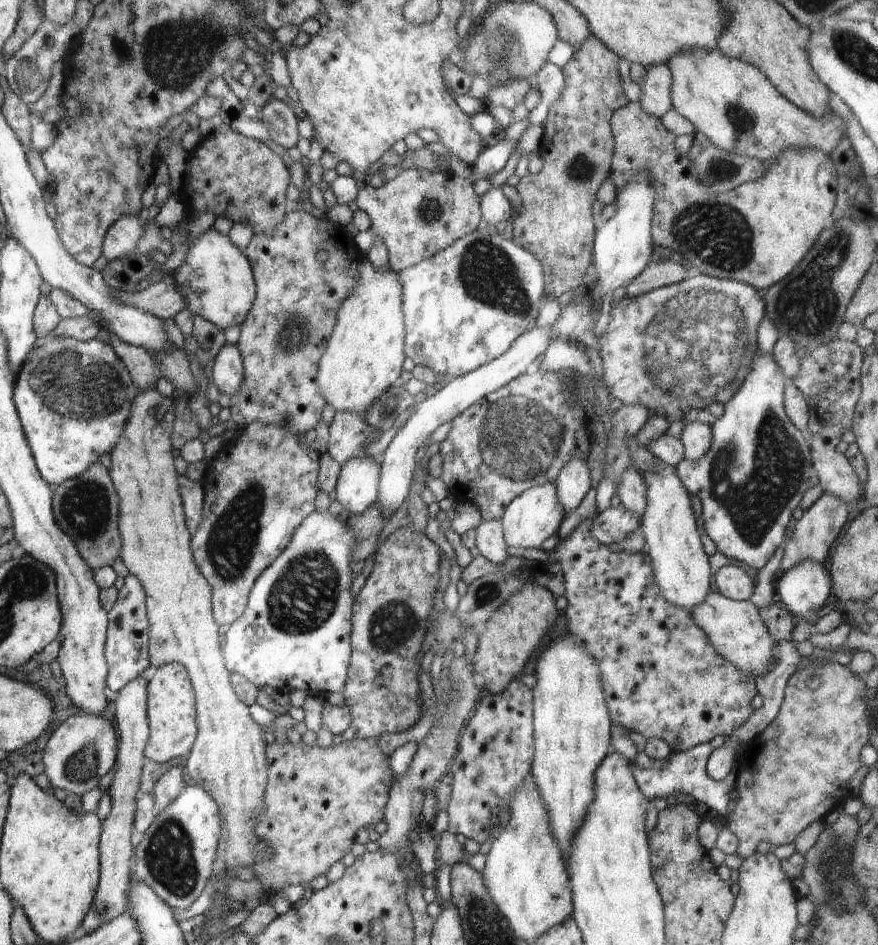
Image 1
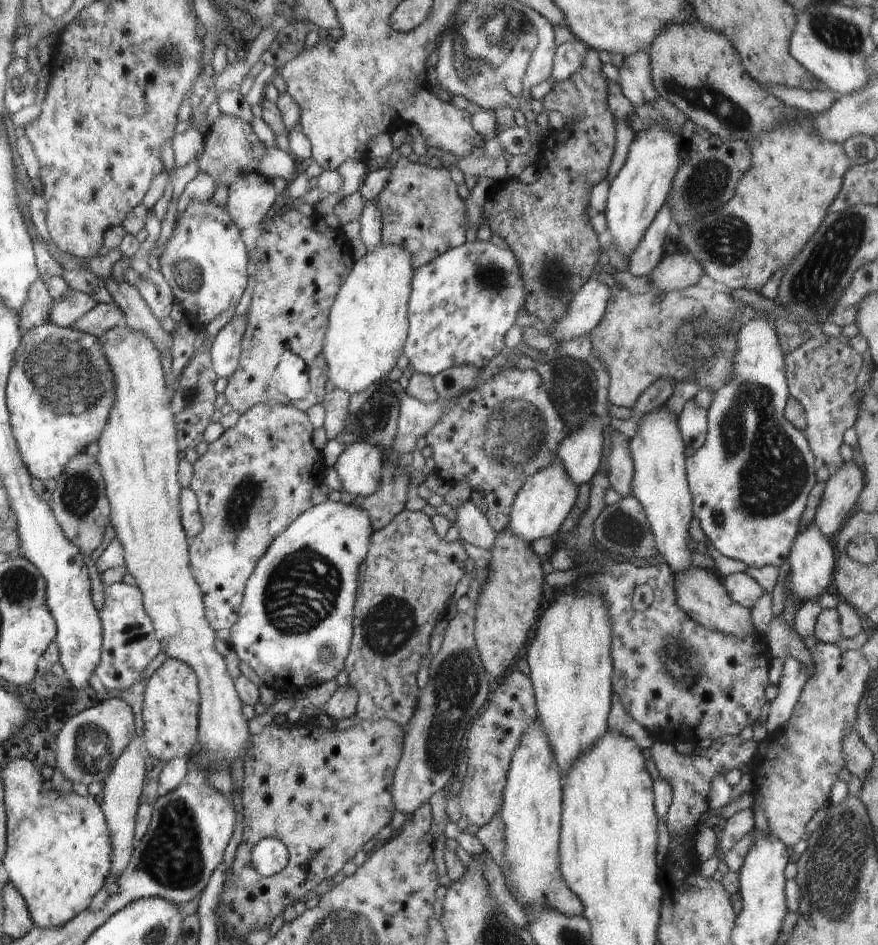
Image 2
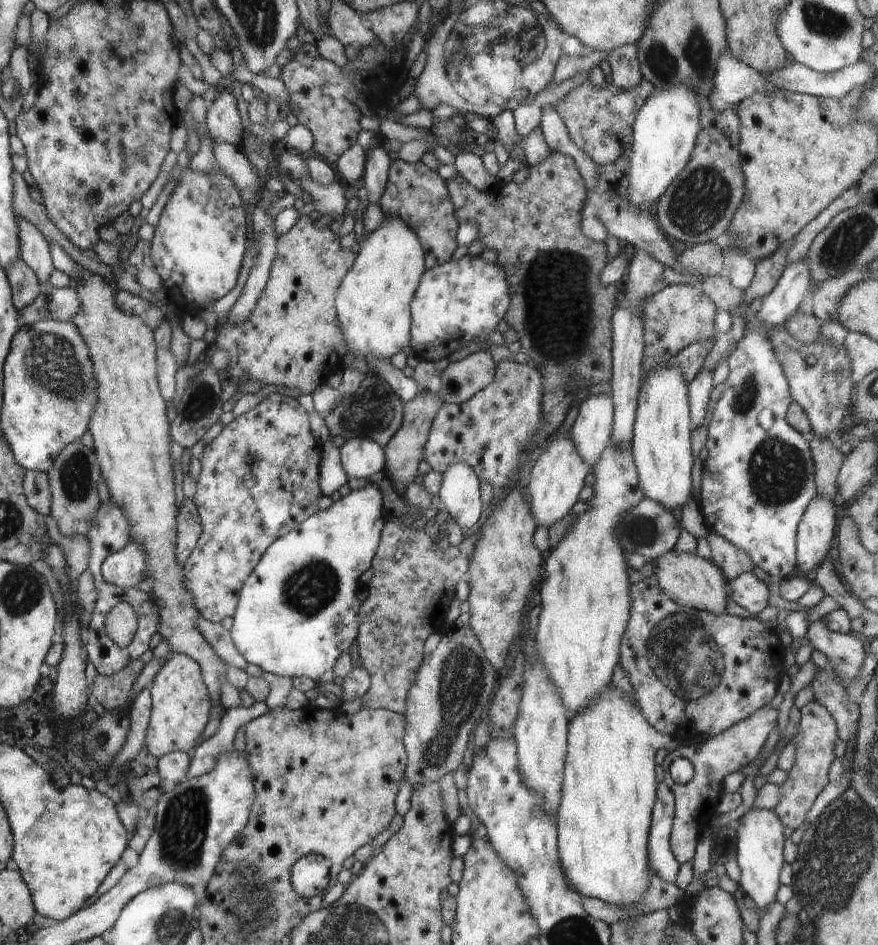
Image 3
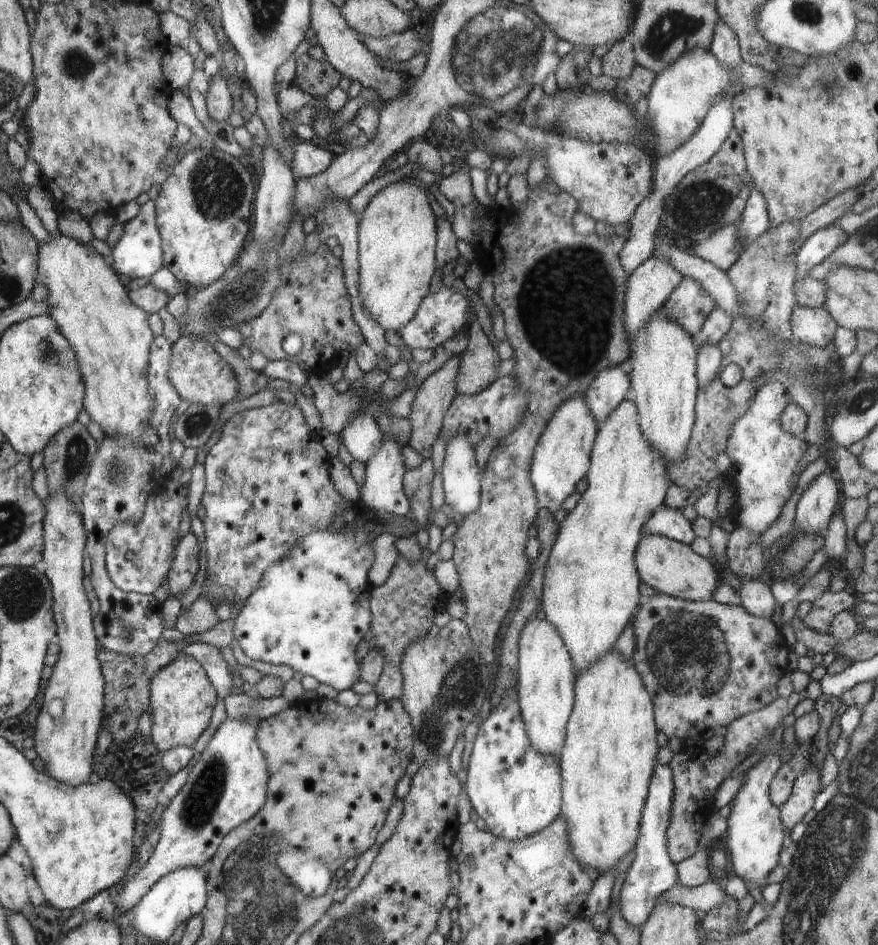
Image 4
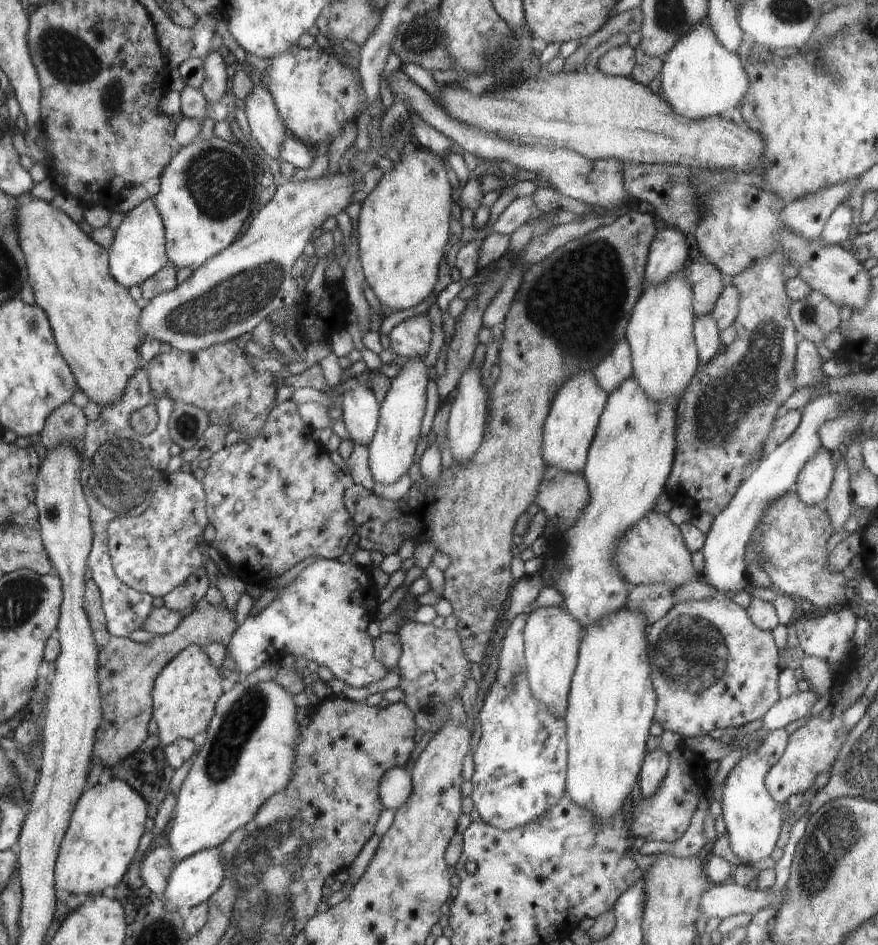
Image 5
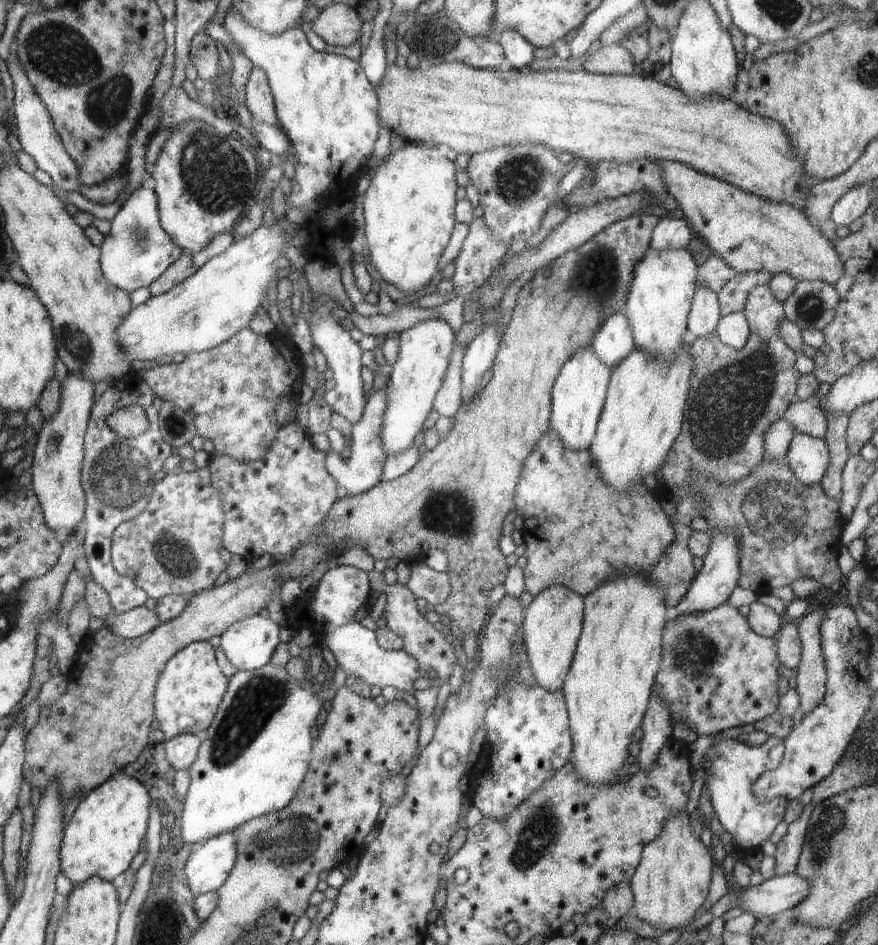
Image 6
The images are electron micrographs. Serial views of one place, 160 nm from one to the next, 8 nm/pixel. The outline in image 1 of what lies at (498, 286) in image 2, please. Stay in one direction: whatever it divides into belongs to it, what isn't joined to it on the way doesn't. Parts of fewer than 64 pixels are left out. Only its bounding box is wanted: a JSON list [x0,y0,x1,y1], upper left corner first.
[401,229,545,377]

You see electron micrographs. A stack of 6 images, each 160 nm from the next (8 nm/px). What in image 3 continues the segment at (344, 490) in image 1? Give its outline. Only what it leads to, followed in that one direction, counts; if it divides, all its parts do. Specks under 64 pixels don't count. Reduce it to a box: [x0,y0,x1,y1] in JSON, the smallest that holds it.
[339,437,385,480]

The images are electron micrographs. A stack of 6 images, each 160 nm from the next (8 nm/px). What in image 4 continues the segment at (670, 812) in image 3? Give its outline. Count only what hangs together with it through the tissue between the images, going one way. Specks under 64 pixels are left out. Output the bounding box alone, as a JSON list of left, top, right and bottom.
[620,762,678,928]

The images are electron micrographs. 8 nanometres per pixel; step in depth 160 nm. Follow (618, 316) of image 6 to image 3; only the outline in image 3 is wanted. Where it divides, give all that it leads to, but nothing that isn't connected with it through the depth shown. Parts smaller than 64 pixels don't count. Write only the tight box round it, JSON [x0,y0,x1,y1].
[570,393,614,464]

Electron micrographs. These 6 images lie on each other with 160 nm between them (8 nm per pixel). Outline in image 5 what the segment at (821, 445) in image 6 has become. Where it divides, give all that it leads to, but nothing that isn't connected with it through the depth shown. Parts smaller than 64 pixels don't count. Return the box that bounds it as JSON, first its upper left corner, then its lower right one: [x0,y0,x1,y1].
[794,446,835,505]

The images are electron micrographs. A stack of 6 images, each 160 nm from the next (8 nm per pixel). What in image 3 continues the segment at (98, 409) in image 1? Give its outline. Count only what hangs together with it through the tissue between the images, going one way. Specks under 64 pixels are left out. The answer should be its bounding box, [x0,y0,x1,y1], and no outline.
[1,320,97,472]

